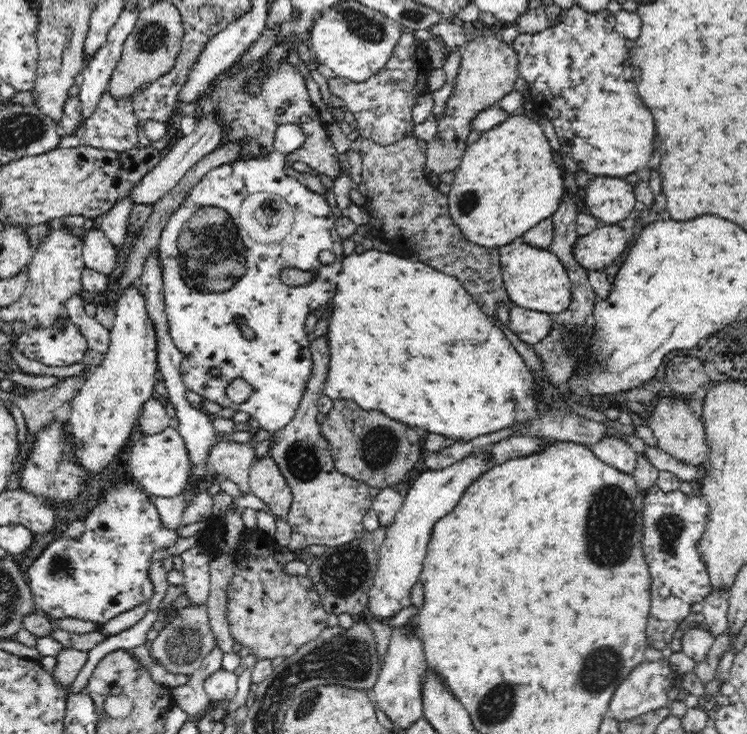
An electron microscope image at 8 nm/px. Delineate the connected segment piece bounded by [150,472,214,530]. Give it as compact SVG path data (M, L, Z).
M213 472L208 474L206 482L204 482L204 484L198 484L198 488L194 488L194 490L184 490L181 494L173 496L172 498L150 496L151 502L158 511L161 526L166 530L176 530L181 526L184 508L190 504L190 500L192 500L196 494L202 494L202 492L207 490L209 478L213 475Z

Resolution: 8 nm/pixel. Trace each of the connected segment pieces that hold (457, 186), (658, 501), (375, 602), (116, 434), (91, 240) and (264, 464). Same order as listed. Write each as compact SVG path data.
M525 111L513 113L502 124L482 132L476 143L465 148L461 164L454 170L455 179L448 194L452 219L466 238L479 246L499 249L504 244L519 240L538 222L551 218L560 208L564 192L568 191L564 182L570 177L568 172L562 172L564 165L555 158L552 146L540 125L539 116Z
M658 483L645 491L643 508L644 556L652 572L651 612L646 638L650 648L662 650L674 640L680 624L690 616L693 604L703 603L714 589L708 565L702 559L698 544L704 538L710 505L702 494L664 491Z
M477 451L442 470L423 472L412 482L402 508L396 513L380 546L378 568L365 614L371 622L382 622L383 618L392 617L403 608L411 606L410 592L419 581L434 524L457 505L466 487L486 469L487 451Z
M129 284L115 301L114 326L110 328L110 344L100 366L91 368L78 394L68 420L68 431L76 441L74 457L88 469L90 480L125 446L137 424L142 405L152 398L159 372L158 331L146 311L146 297L137 284Z
M97 226L84 232L83 261L86 267L109 275L116 266L116 259L118 258L116 253L116 249L114 249L104 231Z
M271 456L254 461L249 472L249 490L268 504L273 514L286 518L293 494Z

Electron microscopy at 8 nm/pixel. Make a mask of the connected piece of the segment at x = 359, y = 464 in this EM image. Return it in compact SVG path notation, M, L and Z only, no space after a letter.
M338 399L320 425L322 435L330 441L336 469L357 481L378 489L392 487L420 462L424 436L416 428L404 426L378 410L364 410L354 401Z

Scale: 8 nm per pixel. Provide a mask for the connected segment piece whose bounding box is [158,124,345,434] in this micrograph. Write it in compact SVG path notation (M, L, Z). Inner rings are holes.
M282 124L275 133L273 152L266 157L242 158L232 164L225 164L212 170L197 186L188 193L188 198L180 204L178 210L170 216L159 241L161 253L162 275L164 275L164 312L166 313L168 332L176 348L185 355L180 370L186 389L195 392L210 402L217 402L224 408L247 412L256 418L259 428L271 434L286 426L294 416L300 404L306 381L311 374L312 357L309 350L310 342L304 331L304 321L312 310L320 308L334 296L337 278L341 273L342 259L345 252L342 238L336 230L336 217L324 198L322 191L309 190L288 176L286 154L295 152L305 142L303 131L294 124ZM274 192L276 196L284 196L292 206L296 206L296 222L292 234L282 244L260 246L252 242L252 238L240 238L238 228L239 212L242 199L247 194ZM330 250L336 255L331 264L320 262L320 252ZM285 266L298 268L304 272L313 272L311 281L300 286L284 285L278 278L278 272ZM238 320L245 320L248 328L256 333L253 341L247 340L238 326ZM214 369L220 369L220 376L215 377ZM238 378L250 382L253 394L248 402L236 404L226 396L228 386Z

